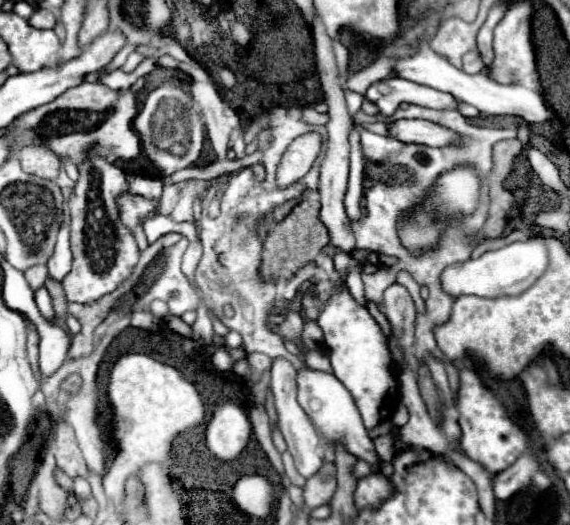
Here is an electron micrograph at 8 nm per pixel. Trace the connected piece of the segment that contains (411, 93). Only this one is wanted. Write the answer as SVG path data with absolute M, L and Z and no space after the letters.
M385 78L367 88L367 100L373 102L383 116L391 116L401 102L427 106L435 110L455 110L459 100L451 94L421 86L403 78Z

